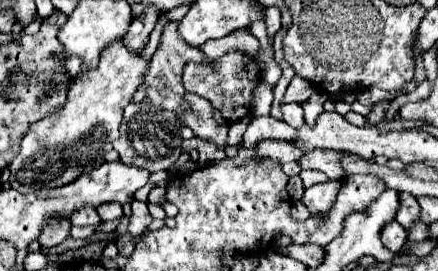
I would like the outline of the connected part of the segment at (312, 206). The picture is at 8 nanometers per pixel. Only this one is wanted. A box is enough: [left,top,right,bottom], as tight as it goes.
[301,180,341,214]

